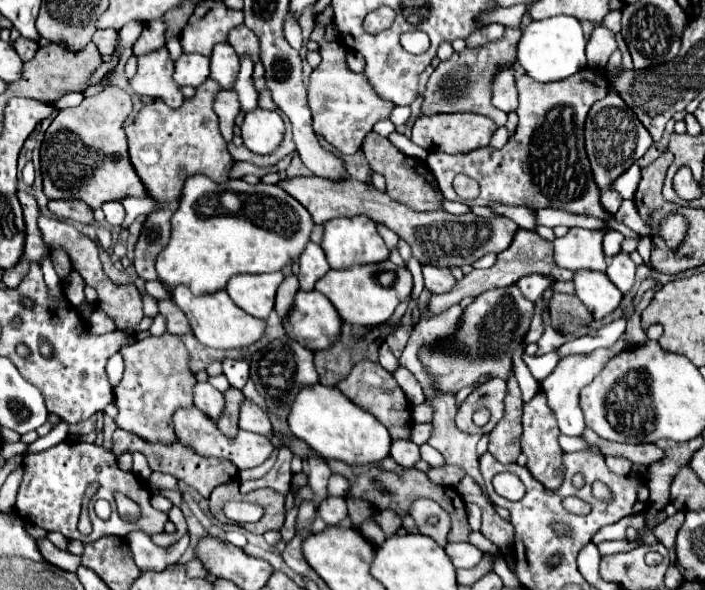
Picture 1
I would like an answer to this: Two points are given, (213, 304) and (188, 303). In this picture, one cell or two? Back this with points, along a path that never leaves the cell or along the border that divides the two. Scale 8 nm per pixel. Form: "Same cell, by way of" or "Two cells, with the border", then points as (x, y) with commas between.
Same cell, by way of (200, 305)

